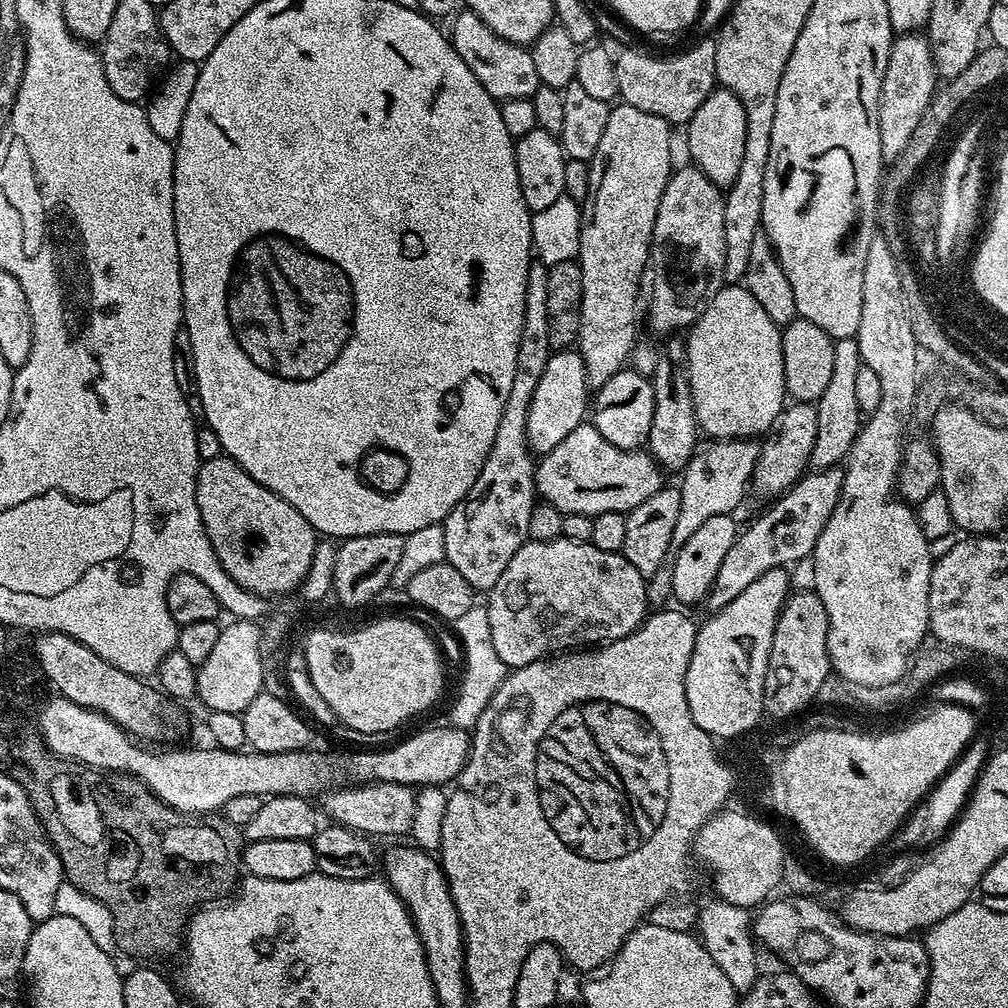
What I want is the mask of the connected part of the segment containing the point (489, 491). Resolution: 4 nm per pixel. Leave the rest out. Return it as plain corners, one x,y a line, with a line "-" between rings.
533,262
528,268
526,278
526,306
524,321
518,338
518,362
514,366
514,382
510,386
510,394
506,394
506,406
502,406
502,418
498,422
498,434
494,434
494,442
490,444
490,454
486,454
486,462
482,466
482,474
478,474
478,482
470,486
466,498
450,510
443,522
446,534
446,550
444,559
477,593
486,594
502,578
502,570
506,570
510,558
518,554
521,546
528,543
528,527
533,506
538,503
536,494
536,466
534,453
528,447
526,438
526,414
530,414
530,398
534,398
534,390
542,378
542,370
546,370
546,362
550,362
553,354
550,342
550,318
546,310
546,282
549,267
541,262

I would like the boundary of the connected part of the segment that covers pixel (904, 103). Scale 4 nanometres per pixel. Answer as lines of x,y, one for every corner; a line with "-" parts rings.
900,34
892,41
890,58
886,62
886,74
882,78
882,90
878,102
878,138
882,142
882,158
896,161
904,150
914,130
922,121
932,97
938,91
936,63
927,35

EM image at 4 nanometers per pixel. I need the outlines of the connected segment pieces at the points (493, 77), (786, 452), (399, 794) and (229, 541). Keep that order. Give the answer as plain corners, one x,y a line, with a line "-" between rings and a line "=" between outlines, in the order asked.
467,10
457,11
450,23
450,39
454,50
458,50
458,58
462,58
462,62
474,70
474,78
482,82
482,90
486,90
486,94
490,94
497,102
530,98
542,87
532,53
525,45
506,42
506,38
494,34
494,30
490,30
490,26
486,26
478,14
=
789,403
780,413
778,427
760,444
760,457
752,471
751,491
757,492
760,496
772,496
771,498
783,496
793,484
800,481
801,476
805,475
812,459
814,438
817,434
818,414
815,403
=
398,782
353,784
341,786
323,793
324,812
329,821
353,828
369,838
376,836
400,836
412,828
416,820
416,796
411,787
=
223,454
201,463
196,475
196,501
198,514
202,514
202,526
210,538
214,554
218,556
222,570
226,570
226,574
230,574
238,586
255,596
267,598
275,592
295,593
304,583
314,562
318,533
312,529
310,522
306,522
306,518
302,518
302,514
298,514
298,510
294,510
294,506
290,506
290,502
254,482
254,478
250,478
242,466

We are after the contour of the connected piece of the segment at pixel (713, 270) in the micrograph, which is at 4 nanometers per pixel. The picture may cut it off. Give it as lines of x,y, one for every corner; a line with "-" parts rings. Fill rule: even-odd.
687,166
688,168
677,167
673,171
672,177
666,182
666,190
662,190
662,202
658,202
658,214
654,218
654,230
652,231
652,251
650,253
650,276
652,272
652,301
648,304
648,324
657,332
661,338
667,337
669,334
675,333
676,328
687,330
695,324
696,319
703,314
706,306
714,298
714,294
718,294
718,290
725,287
726,281
724,271
726,270
726,230
724,229
724,192
718,186
714,186
714,182
710,182
710,178
706,178
706,174
702,174
702,170
695,166

